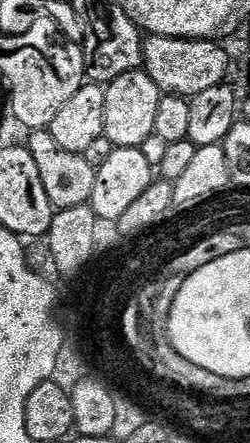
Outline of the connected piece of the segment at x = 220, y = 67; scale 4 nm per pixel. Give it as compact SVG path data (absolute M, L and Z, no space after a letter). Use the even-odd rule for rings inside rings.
M149 36L144 41L143 68L163 94L193 98L215 85L229 80L230 57L215 40L166 38Z

